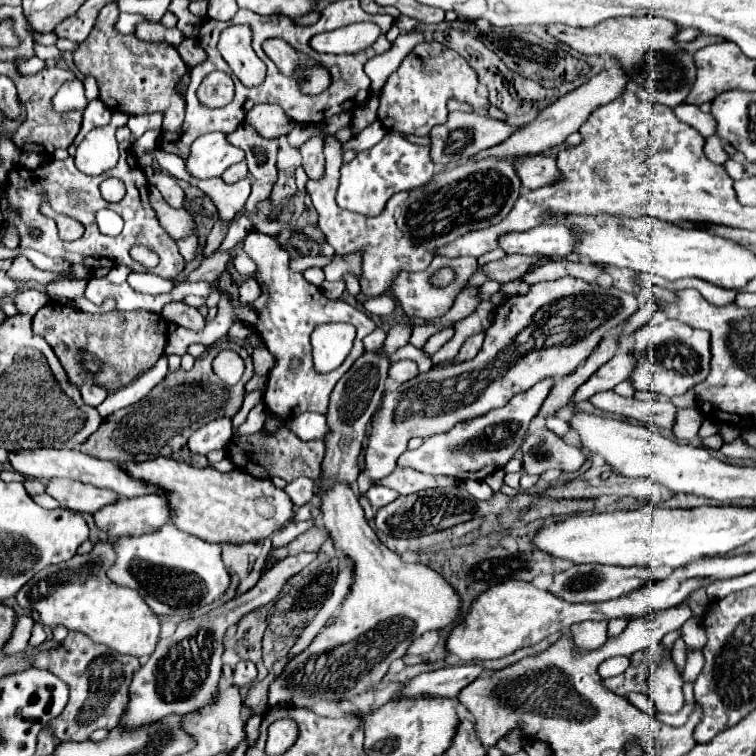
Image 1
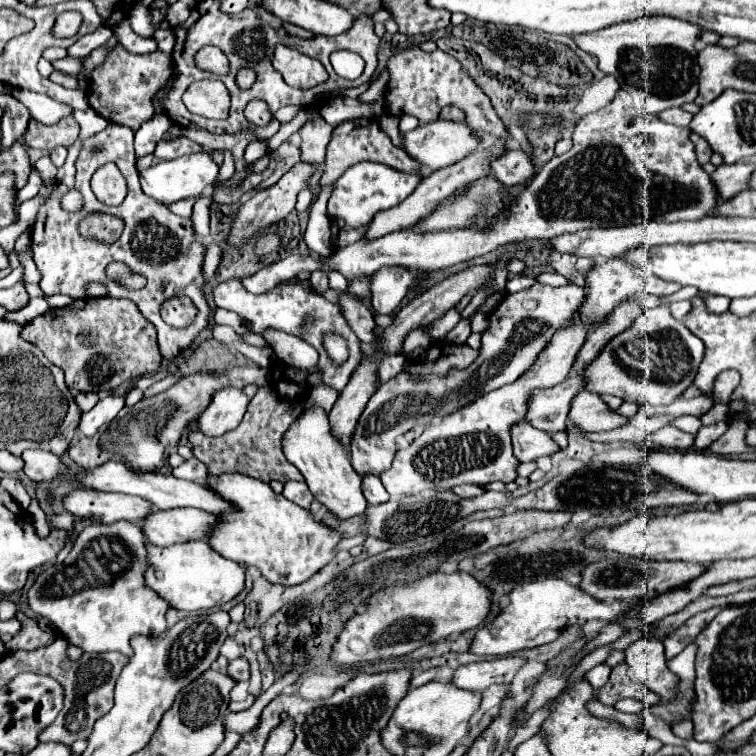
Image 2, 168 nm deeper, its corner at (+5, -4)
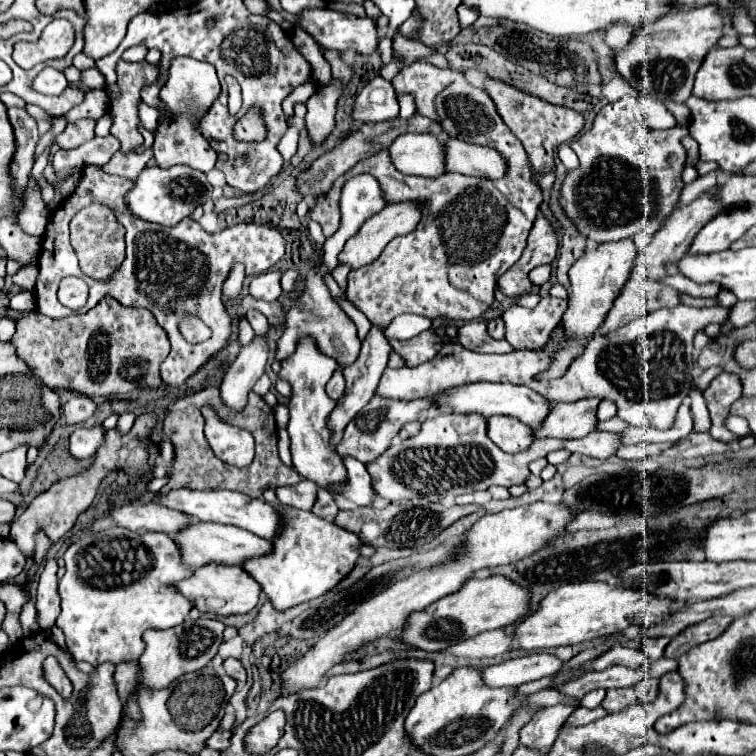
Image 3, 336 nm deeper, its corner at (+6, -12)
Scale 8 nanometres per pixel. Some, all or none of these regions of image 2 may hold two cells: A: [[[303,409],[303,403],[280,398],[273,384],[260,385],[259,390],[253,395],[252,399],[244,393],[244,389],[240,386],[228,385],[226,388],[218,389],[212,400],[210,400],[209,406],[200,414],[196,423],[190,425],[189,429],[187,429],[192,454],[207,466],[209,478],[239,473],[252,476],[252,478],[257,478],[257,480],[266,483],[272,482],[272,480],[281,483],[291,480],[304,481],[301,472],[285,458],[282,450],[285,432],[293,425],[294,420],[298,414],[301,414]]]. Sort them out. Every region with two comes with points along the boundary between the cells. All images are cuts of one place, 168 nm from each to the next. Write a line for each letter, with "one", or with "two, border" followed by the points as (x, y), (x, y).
A: two, border (251, 399), (240, 422), (233, 429), (225, 431), (221, 435), (208, 435), (195, 423)

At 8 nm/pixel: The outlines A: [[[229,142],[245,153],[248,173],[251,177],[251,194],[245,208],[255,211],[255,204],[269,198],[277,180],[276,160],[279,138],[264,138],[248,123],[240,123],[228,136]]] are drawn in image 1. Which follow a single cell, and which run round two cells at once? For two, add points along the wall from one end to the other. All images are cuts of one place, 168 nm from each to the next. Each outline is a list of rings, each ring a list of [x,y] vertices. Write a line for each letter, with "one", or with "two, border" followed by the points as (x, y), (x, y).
A: one

